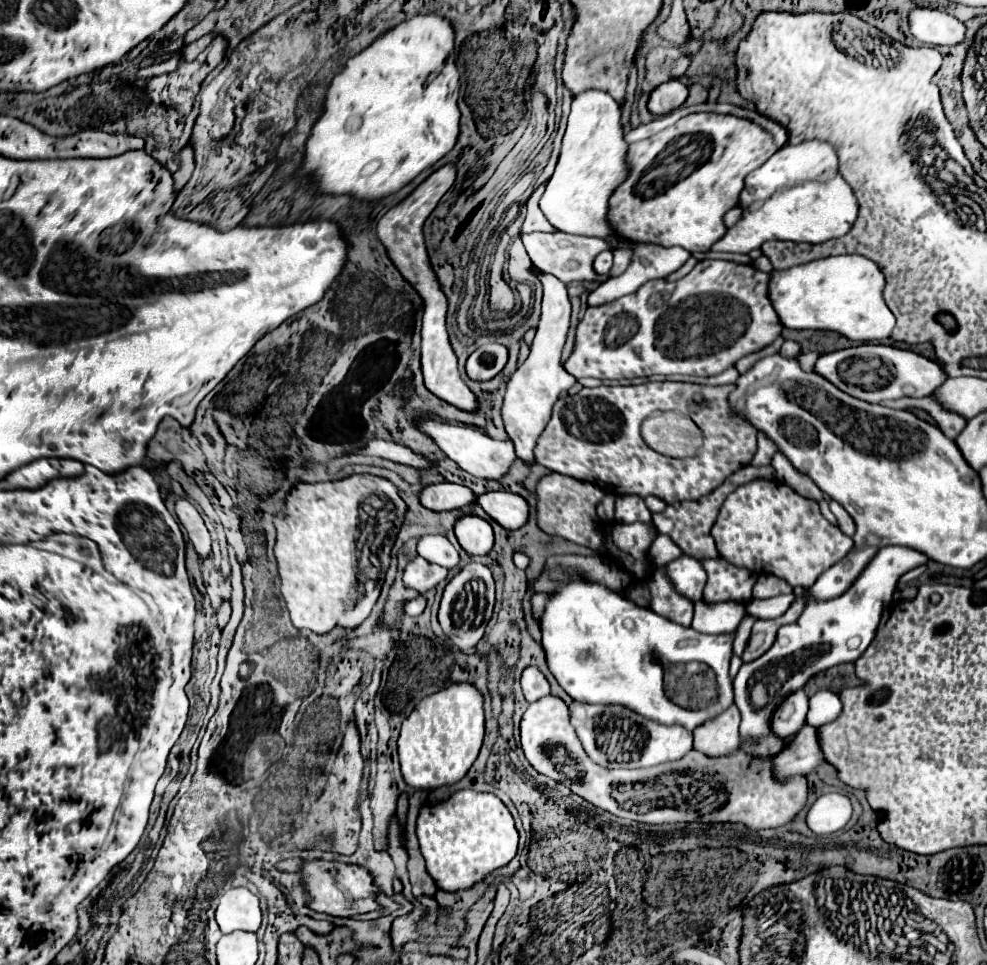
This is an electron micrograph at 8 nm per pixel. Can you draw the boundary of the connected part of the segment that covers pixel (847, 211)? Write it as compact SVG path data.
M803 141L779 149L765 165L747 175L739 207L743 209L741 221L731 227L711 251L741 254L751 251L749 255L757 259L761 257L761 245L771 239L805 243L837 239L849 233L859 211L853 189L839 173L835 147L825 141Z

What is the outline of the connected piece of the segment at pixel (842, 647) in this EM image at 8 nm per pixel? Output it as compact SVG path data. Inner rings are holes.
M893 545L881 547L879 553L871 559L871 563L865 567L865 571L859 575L859 579L841 597L835 597L833 601L811 601L795 623L783 625L779 629L773 647L765 655L757 657L749 663L743 663L743 667L737 671L735 683L733 683L735 685L735 705L741 711L741 735L759 739L757 747L753 747L753 755L773 757L783 749L783 741L769 735L769 721L771 721L773 711L781 705L781 701L789 693L803 689L805 683L811 677L815 677L817 673L821 673L825 669L831 669L835 665L853 663L863 655L863 651L869 647L869 643L875 637L875 631L877 631L883 610L893 602L893 593L895 593L899 577L903 573L907 573L909 569L913 569L913 567L915 567L915 551L913 549L893 547ZM853 637L859 637L859 641L861 641L859 647L847 647L847 641L853 639Z

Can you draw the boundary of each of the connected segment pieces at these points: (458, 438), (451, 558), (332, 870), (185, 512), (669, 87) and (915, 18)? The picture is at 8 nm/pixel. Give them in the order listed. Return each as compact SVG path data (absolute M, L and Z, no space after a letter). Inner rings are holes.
M413 419L413 423L417 423L417 429L429 435L449 459L453 459L461 469L465 469L467 473L479 479L501 479L507 475L509 465L513 463L513 443L511 441L497 441L475 427L465 427L465 425L449 423L449 421Z
M425 535L419 539L417 543L417 553L431 561L431 563L437 563L445 569L453 569L457 563L459 563L459 553L457 549L449 543L447 537L441 537L441 535Z
M309 861L301 867L303 881L309 893L309 907L335 917L357 917L357 913L379 909L375 903L375 893L379 889L373 885L373 877L365 867L329 863L329 861Z
M179 499L175 503L175 513L179 517L179 521L185 525L187 533L189 533L189 539L193 541L195 545L195 551L201 559L205 559L209 553L211 553L211 537L209 537L209 531L199 515L199 511L195 509L193 503L189 503L187 499Z
M679 79L661 83L657 89L653 89L651 97L649 97L649 111L655 115L665 115L677 107L681 107L685 103L689 95L689 87L685 83L681 83Z
M913 9L909 15L911 33L927 45L959 45L965 41L967 27L949 13L937 9Z

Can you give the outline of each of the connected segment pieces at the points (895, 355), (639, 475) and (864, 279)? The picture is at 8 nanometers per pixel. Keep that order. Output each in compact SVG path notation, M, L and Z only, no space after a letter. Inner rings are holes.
M859 345L825 353L817 359L815 373L825 377L827 381L833 381L835 387L845 391L847 395L853 395L867 403L899 399L903 395L927 397L947 377L943 369L937 363L929 361L927 357L907 351L907 349L897 349L897 347L887 347L887 345Z
M653 381L653 383L629 385L629 387L601 385L595 389L583 389L577 395L559 399L555 403L551 421L537 441L535 459L537 463L551 467L555 473L569 475L587 483L595 483L605 493L611 493L611 485L613 485L613 495L639 495L639 497L657 495L667 503L699 499L711 493L715 487L719 487L739 467L749 465L757 451L757 429L743 415L737 415L735 411L731 411L729 399L727 399L731 391L733 391L733 385L707 387L707 385L693 385L693 383L669 383L669 381L665 383ZM655 409L673 409L683 415L689 415L705 435L701 455L695 455L689 459L673 459L647 447L639 429L641 429L643 419Z
M857 254L831 256L801 265L785 271L771 271L769 281L769 299L781 319L781 323L789 329L819 329L819 331L835 331L851 341L875 342L887 339L895 327L895 315L889 311L885 299L885 275L879 265L867 257Z

